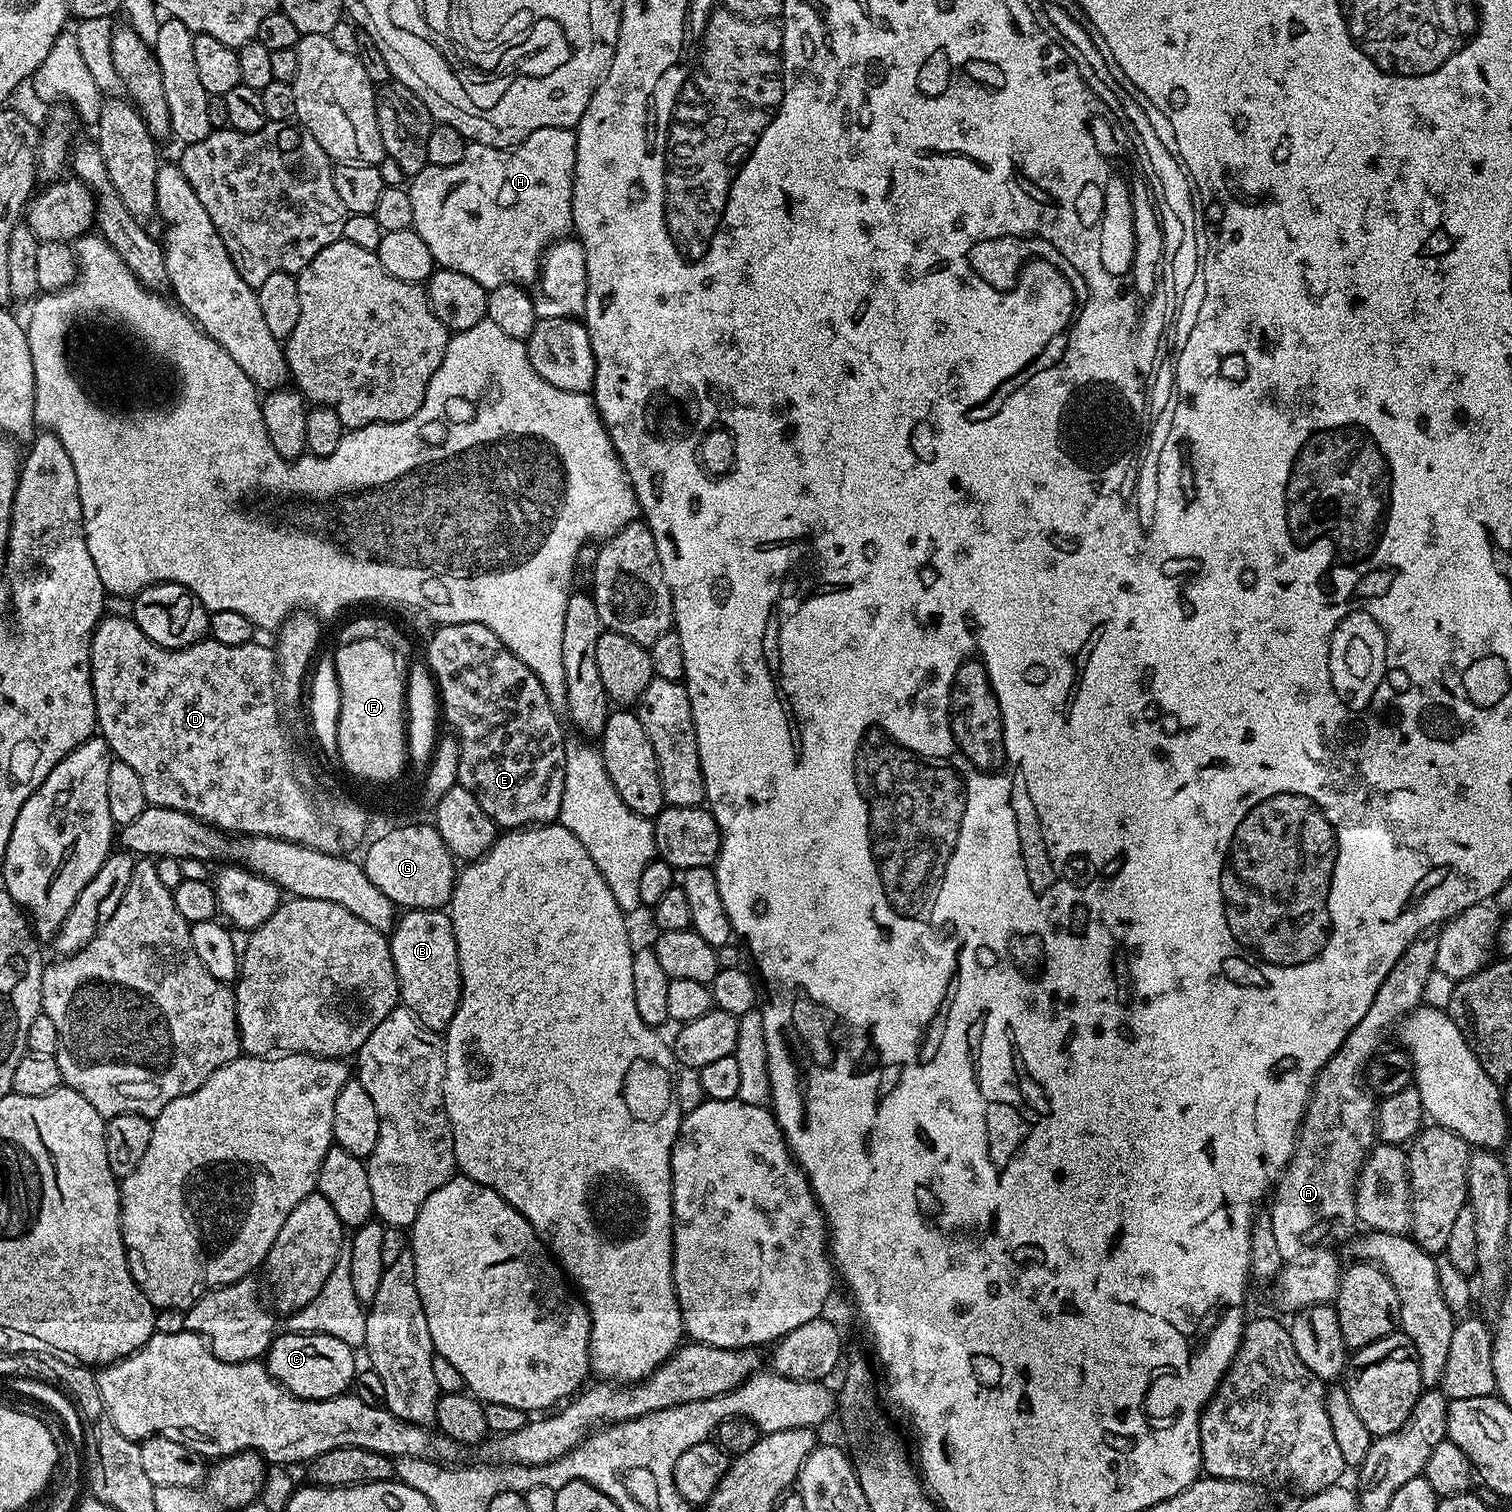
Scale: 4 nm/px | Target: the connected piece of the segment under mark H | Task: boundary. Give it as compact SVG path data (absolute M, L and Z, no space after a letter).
M570 128L534 130L511 150L489 144L469 143L462 162L454 166L429 164L407 185L414 206L412 228L430 246L433 261L441 268L458 270L483 288L503 284L532 286L540 274L544 251L573 231L572 187L576 161L576 133Z

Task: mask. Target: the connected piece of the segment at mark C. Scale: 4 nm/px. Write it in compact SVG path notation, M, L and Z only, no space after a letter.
M284 1330L273 1340L266 1353L272 1377L300 1400L329 1400L343 1396L353 1387L358 1365L357 1353L341 1338L324 1333L300 1333Z

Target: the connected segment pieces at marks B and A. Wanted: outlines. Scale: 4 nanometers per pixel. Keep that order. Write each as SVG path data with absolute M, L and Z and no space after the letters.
M413 908L396 921L388 942L400 987L400 1004L432 1032L443 1033L460 1005L460 967L451 915L438 908Z
M1425 934L1416 937L1406 946L1402 958L1394 962L1394 970L1386 974L1386 982L1378 986L1378 994L1374 994L1374 1002L1370 1002L1370 1010L1366 1010L1366 1018L1346 1034L1342 1046L1322 1066L1316 1075L1316 1083L1312 1085L1312 1096L1308 1100L1308 1108L1304 1111L1304 1120L1300 1123L1300 1134L1296 1137L1296 1149L1284 1173L1277 1182L1274 1195L1271 1197L1270 1215L1278 1251L1284 1262L1291 1262L1301 1255L1303 1248L1311 1249L1320 1246L1323 1240L1347 1241L1357 1231L1356 1219L1356 1179L1378 1140L1376 1111L1378 1100L1366 1083L1366 1073L1374 1059L1381 1051L1380 1043L1388 1031L1395 1029L1400 1021L1414 1009L1421 1007L1424 987L1428 979L1434 976L1436 966L1436 936Z

